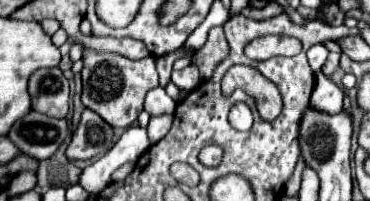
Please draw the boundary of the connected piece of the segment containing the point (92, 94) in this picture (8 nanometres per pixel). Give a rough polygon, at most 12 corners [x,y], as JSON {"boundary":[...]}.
{"boundary":[[84,51],[82,103],[112,127],[136,123],[158,87],[154,57]]}

